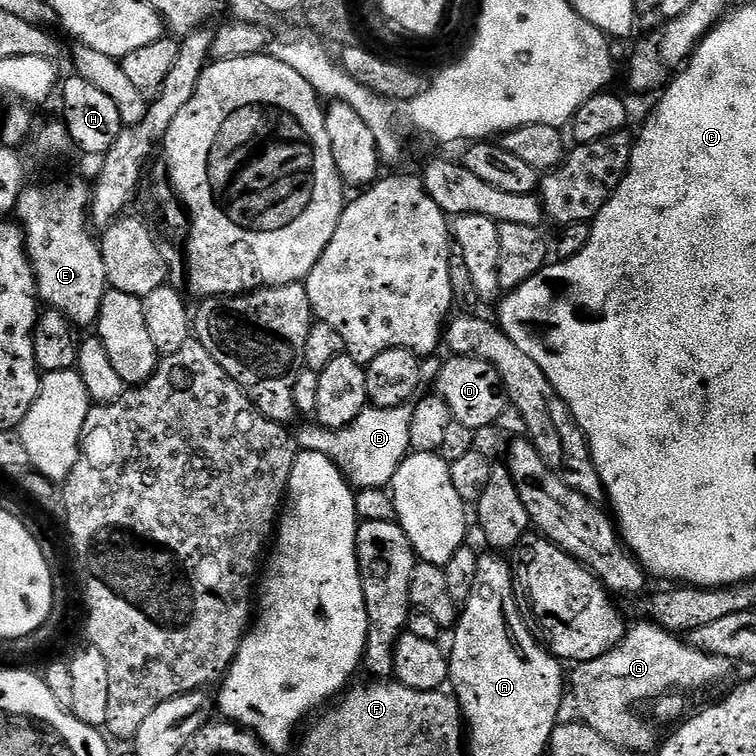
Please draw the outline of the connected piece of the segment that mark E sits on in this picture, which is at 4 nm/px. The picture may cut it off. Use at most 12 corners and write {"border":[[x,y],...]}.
{"border":[[89,181],[25,187],[39,299],[95,325],[109,290]]}

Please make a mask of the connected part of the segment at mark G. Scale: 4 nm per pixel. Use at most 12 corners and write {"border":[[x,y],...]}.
{"border":[[655,622],[575,665],[577,717],[628,754],[651,753],[632,708],[720,684],[733,661]]}

